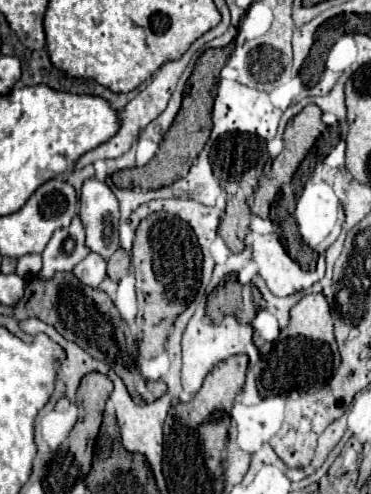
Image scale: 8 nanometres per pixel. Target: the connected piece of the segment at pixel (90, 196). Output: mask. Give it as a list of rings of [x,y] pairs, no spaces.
[[[89,179],[81,189],[81,223],[85,229],[85,245],[89,251],[99,253],[105,261],[119,249],[117,225],[119,203],[109,185]]]

